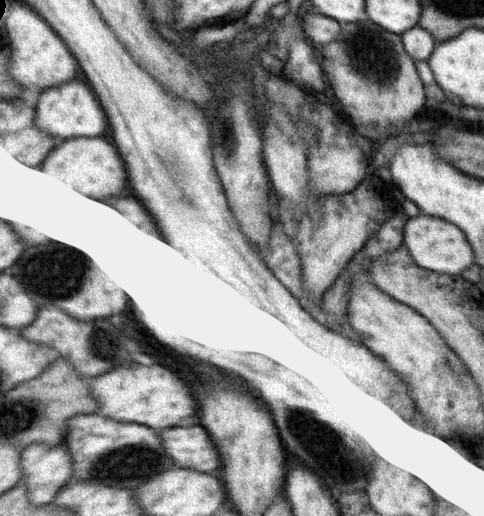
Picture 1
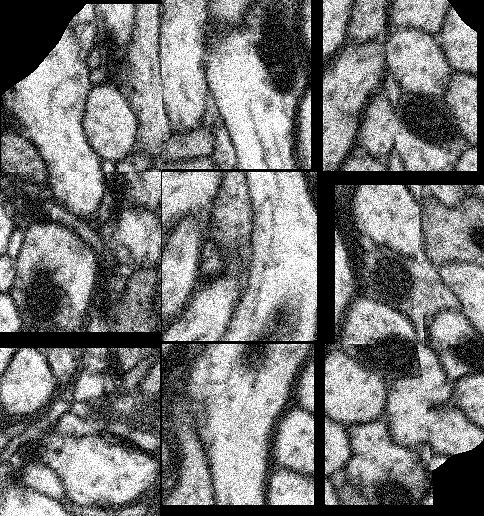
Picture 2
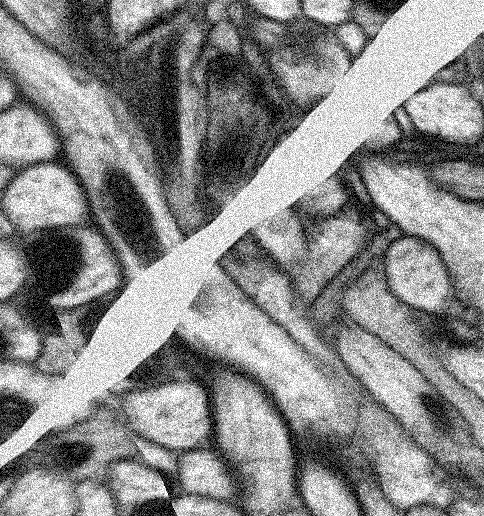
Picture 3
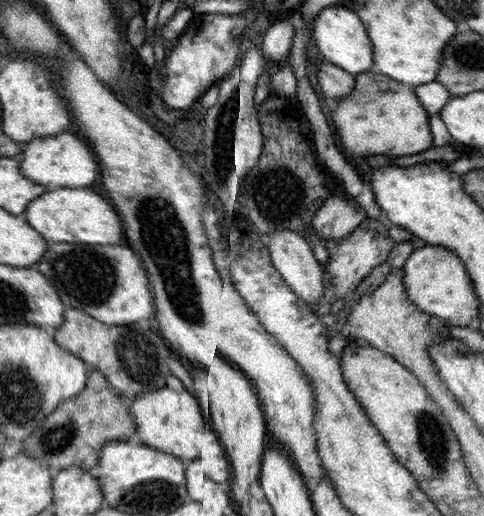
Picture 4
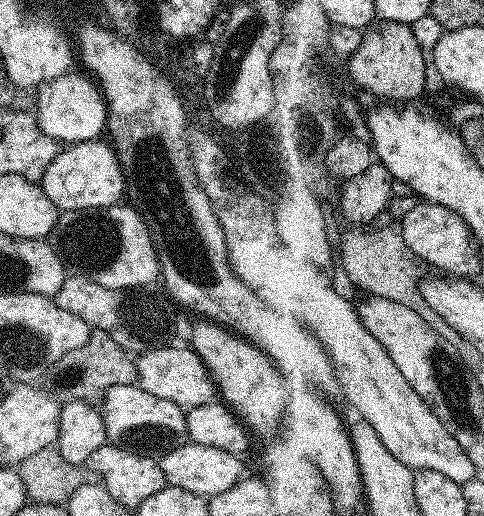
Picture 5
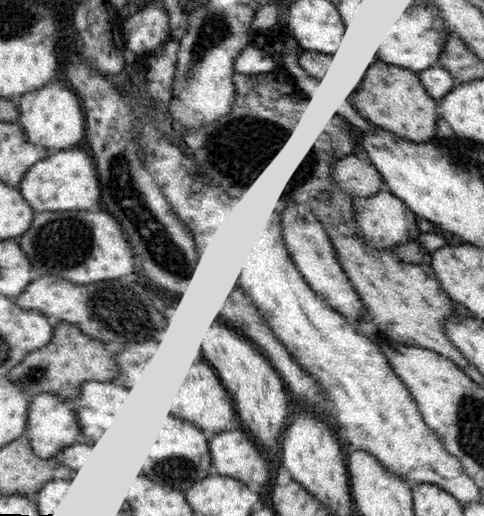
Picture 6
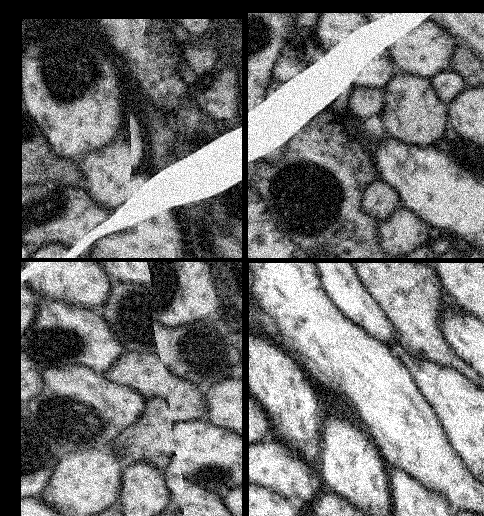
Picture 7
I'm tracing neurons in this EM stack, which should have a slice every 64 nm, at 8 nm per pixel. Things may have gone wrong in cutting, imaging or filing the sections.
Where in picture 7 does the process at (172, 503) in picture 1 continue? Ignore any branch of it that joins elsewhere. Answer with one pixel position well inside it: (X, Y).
(261, 511)

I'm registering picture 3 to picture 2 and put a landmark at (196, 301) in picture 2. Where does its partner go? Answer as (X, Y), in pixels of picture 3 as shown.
(206, 208)

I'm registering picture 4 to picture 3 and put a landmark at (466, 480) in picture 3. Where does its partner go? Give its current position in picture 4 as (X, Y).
(447, 509)

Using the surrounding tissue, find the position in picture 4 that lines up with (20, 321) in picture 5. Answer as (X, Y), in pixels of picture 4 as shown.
(24, 360)

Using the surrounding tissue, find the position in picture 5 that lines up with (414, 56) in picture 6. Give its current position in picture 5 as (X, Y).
(410, 8)

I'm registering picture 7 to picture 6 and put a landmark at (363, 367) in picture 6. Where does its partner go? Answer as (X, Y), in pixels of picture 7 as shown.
(387, 380)

